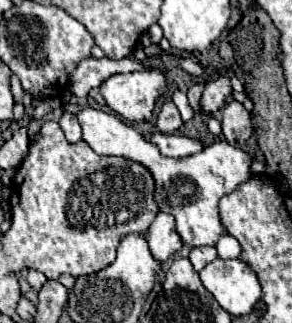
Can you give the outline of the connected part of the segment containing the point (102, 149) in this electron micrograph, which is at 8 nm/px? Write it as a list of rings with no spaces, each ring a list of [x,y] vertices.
[[[84,109],[76,117],[82,125],[84,141],[98,155],[118,155],[136,161],[150,171],[156,185],[154,201],[160,211],[170,213],[176,219],[176,231],[186,245],[198,247],[218,243],[218,239],[226,233],[218,215],[218,199],[232,193],[240,183],[250,179],[250,165],[254,159],[246,151],[232,147],[226,141],[216,141],[204,147],[198,155],[170,159],[162,155],[160,149],[142,137],[134,127],[122,123],[116,115],[98,109]]]

